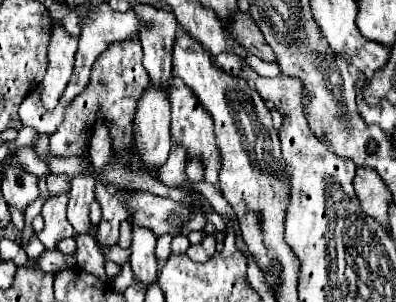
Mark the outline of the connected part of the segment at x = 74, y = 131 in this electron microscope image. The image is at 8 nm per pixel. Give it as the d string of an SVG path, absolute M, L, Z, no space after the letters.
M137 37L119 41L119 43L111 43L107 47L107 51L103 51L97 57L97 61L93 63L93 71L91 71L91 83L79 97L75 97L71 107L65 111L65 121L51 135L51 153L53 155L57 155L57 157L81 155L87 147L87 135L91 133L85 125L93 125L97 111L101 109L101 113L109 125L113 143L115 143L115 151L119 153L119 157L123 161L127 159L127 147L133 139L131 131L133 131L135 105L137 105L137 99L141 97L143 89L149 85L149 75L143 69L141 59L143 59L143 47Z

